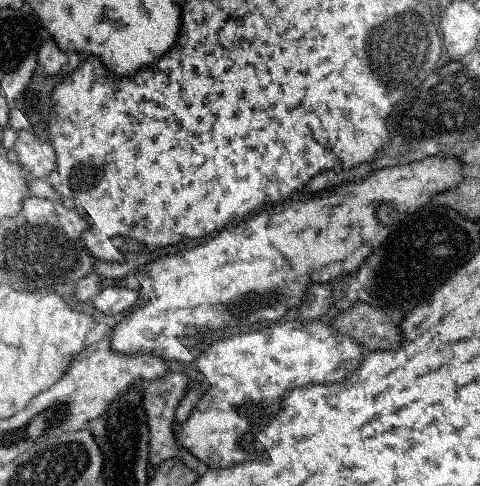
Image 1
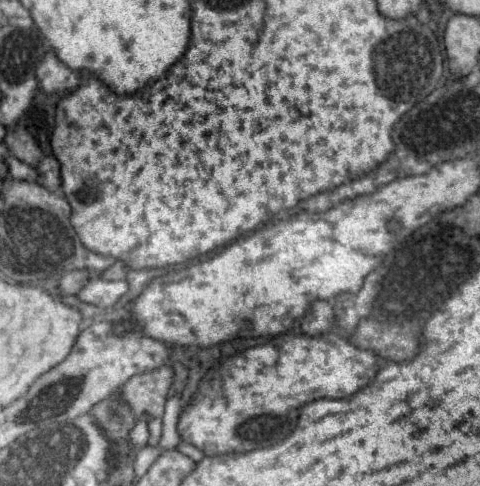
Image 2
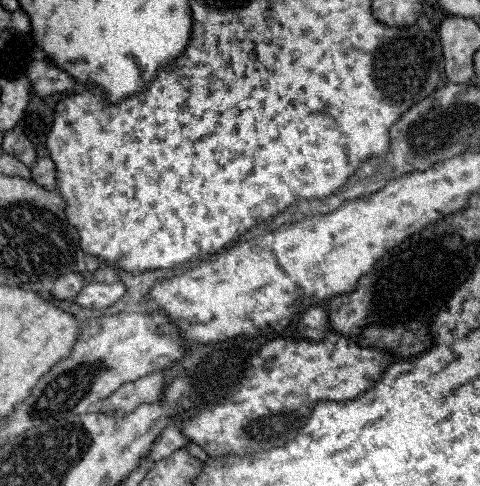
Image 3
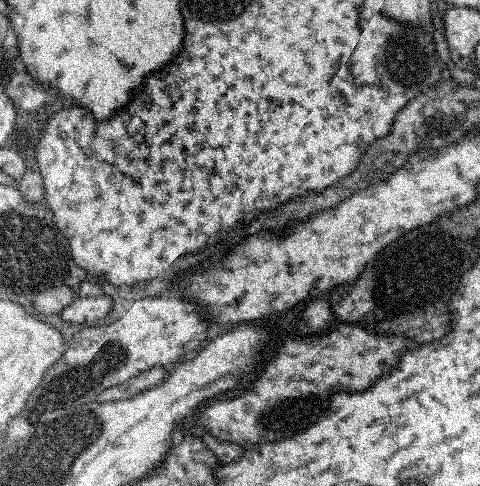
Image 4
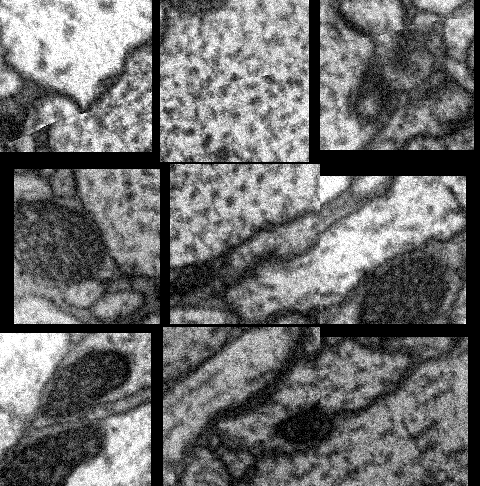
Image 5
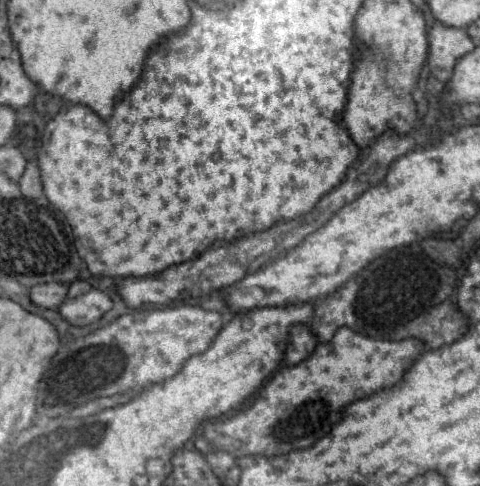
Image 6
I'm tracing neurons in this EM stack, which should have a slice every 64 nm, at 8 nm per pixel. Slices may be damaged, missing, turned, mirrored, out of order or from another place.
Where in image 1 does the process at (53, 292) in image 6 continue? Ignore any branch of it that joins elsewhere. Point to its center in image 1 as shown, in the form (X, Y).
(87, 289)

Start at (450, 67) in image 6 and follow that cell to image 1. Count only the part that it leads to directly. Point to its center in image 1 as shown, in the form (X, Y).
(461, 23)

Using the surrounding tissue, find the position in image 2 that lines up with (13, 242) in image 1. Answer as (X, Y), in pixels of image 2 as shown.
(5, 230)

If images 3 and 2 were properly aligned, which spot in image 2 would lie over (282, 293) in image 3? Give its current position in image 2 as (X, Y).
(282, 293)

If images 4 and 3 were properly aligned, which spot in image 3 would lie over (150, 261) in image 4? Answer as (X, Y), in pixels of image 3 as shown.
(158, 250)

